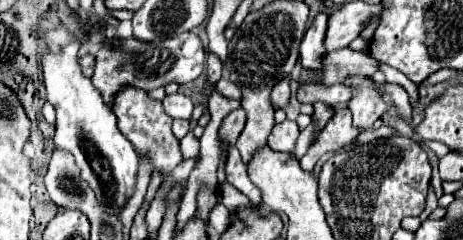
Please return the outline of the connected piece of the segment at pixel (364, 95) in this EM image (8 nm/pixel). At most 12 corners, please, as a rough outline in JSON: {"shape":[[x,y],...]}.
{"shape":[[350,76],[358,86],[348,108],[358,130],[370,130],[388,104],[368,76]]}

